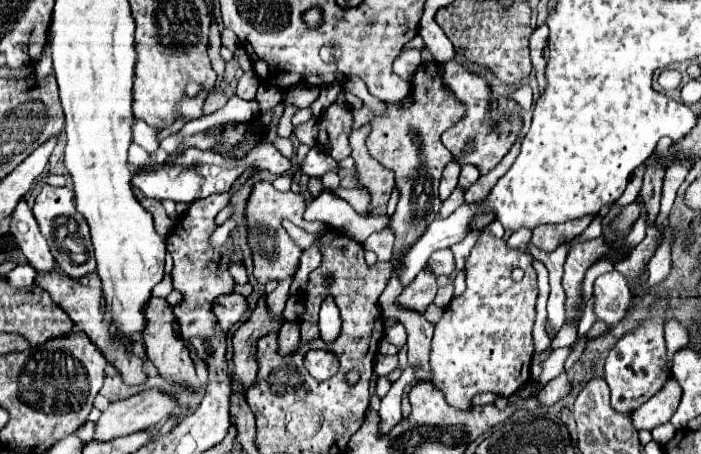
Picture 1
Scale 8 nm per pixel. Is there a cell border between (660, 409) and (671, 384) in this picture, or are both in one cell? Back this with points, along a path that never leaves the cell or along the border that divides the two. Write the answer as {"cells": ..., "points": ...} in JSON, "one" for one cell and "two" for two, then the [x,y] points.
{"cells":"one","points":[[671,398]]}

